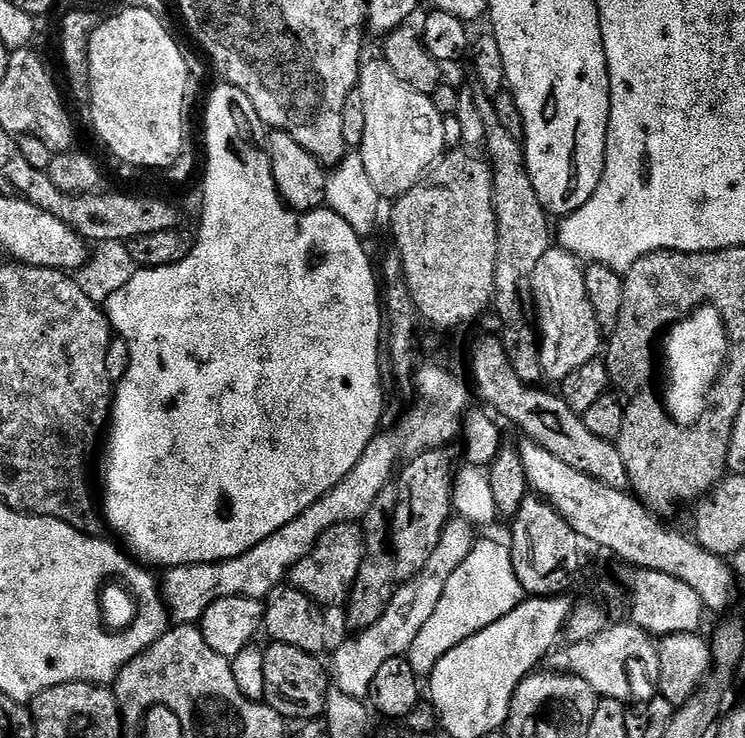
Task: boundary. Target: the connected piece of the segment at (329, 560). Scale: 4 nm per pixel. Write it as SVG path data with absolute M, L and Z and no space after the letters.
M359 523L336 524L318 538L318 542L292 567L290 573L291 587L297 588L321 606L327 604L343 605L351 594L351 588L358 578L358 570L364 556L363 530Z

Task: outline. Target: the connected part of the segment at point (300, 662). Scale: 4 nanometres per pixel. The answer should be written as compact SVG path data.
M272 642L269 645L265 647L263 656L266 683L265 703L290 722L308 720L318 715L321 717L327 709L330 689L330 676L325 665L323 668L313 653L298 650L297 647L278 642Z

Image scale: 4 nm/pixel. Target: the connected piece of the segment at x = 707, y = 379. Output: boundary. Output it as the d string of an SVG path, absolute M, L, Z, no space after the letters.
M693 314L672 325L663 337L664 364L668 367L668 389L663 389L662 400L668 415L678 423L691 426L700 419L708 402L708 393L726 367L728 358L728 331L718 314Z

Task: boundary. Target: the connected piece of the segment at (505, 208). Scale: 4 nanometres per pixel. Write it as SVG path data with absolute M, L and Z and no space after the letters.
M480 94L475 99L485 128L484 150L492 169L492 193L498 226L498 258L495 259L492 308L496 310L501 322L508 326L505 348L514 372L527 384L537 385L544 375L540 364L539 343L533 338L533 331L531 334L527 330L526 310L528 308L529 311L530 308L534 269L539 259L552 246L548 226L550 218L534 193L528 167L525 165L523 145L517 139L515 141L500 122L500 116L487 95Z

